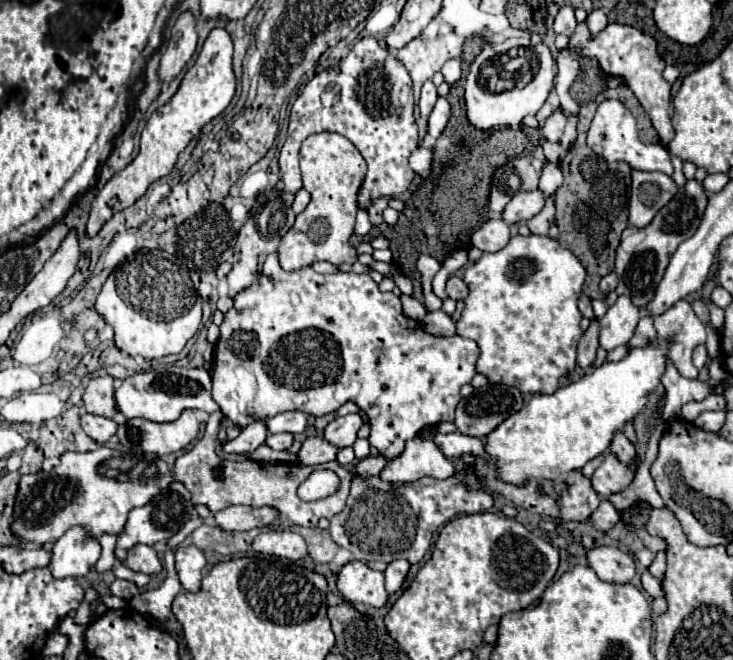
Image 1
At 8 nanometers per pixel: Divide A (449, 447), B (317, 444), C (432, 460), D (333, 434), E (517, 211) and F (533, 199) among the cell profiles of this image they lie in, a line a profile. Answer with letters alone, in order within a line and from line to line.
A
B
C
D
E F

